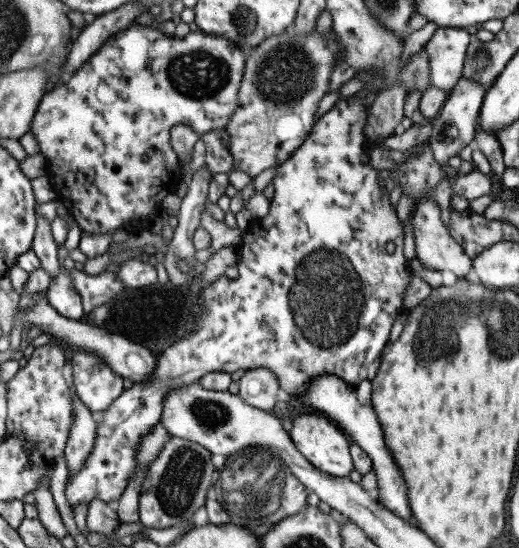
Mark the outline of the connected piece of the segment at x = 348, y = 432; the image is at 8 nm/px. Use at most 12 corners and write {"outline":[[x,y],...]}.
{"outline":[[334,375],[298,402],[323,412],[367,454],[377,500],[412,524],[405,482],[373,408]]}

